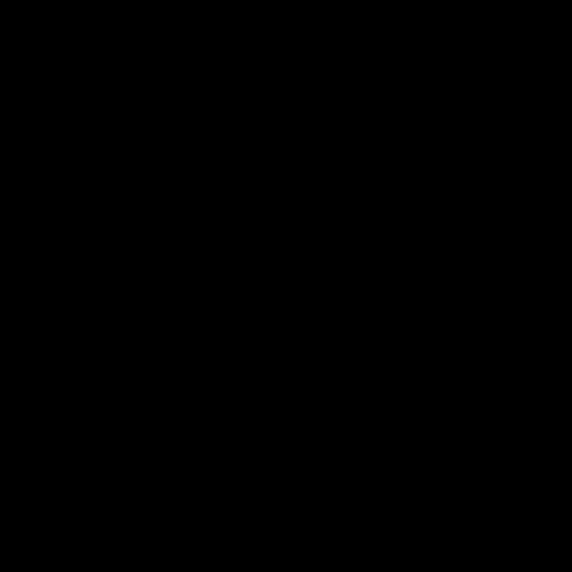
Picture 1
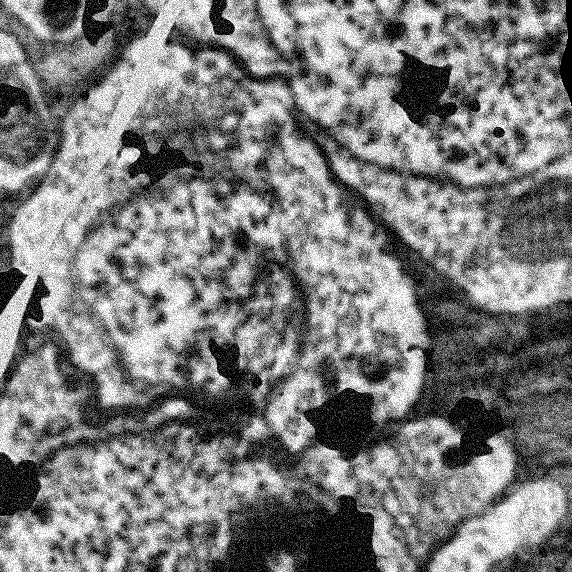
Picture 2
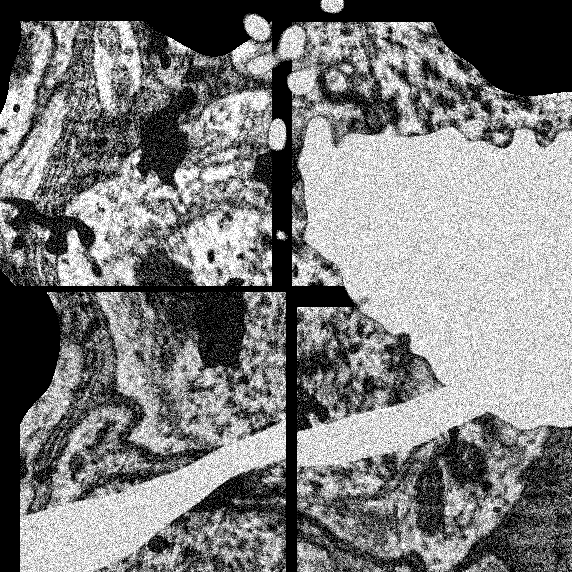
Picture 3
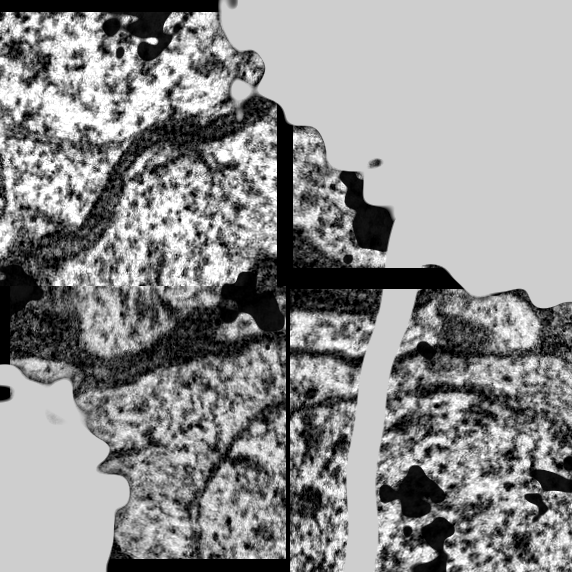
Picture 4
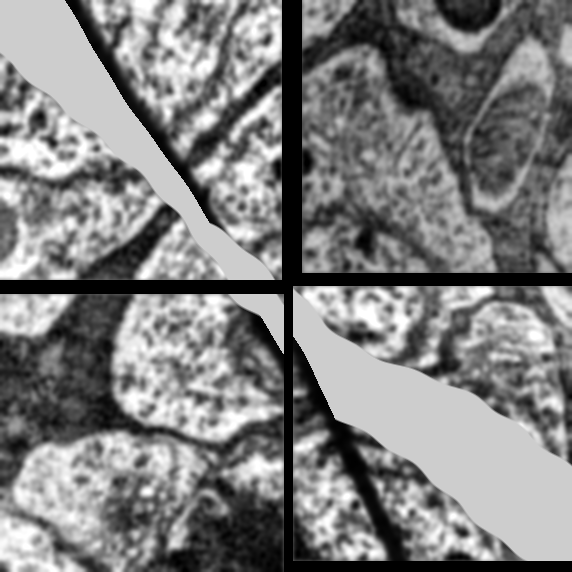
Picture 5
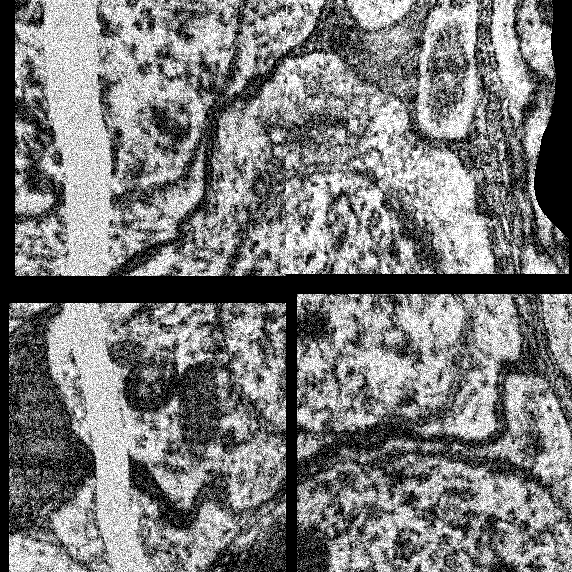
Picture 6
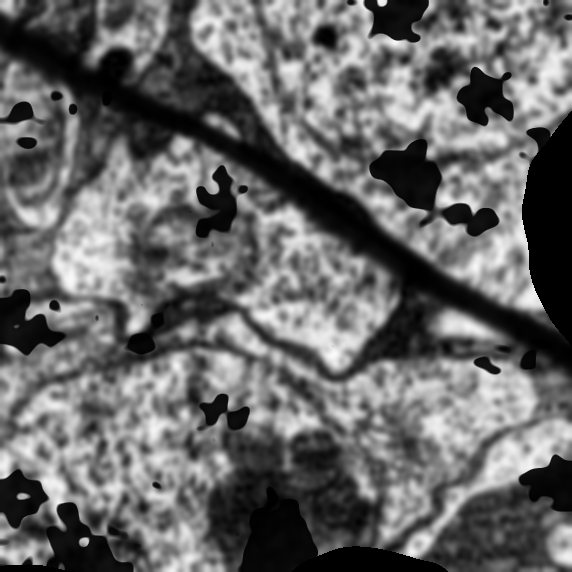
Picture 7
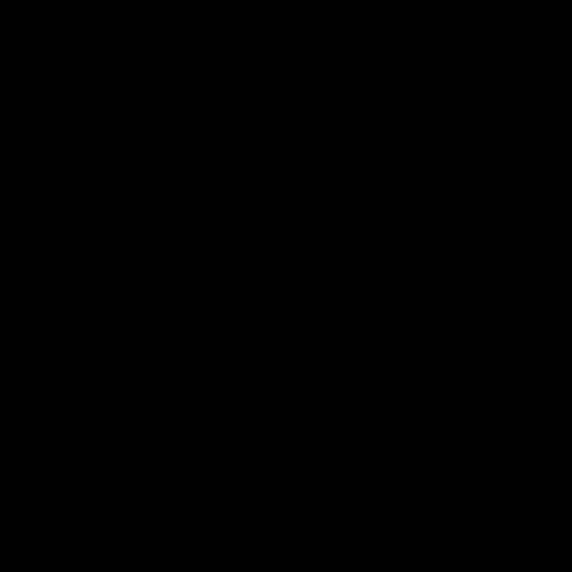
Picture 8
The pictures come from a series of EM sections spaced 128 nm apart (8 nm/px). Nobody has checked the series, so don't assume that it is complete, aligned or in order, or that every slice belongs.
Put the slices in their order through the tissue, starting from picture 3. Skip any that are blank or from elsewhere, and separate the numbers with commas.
3, 6, 2, 5, 7, 4

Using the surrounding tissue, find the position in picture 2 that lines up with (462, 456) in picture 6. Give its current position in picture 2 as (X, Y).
(106, 448)

